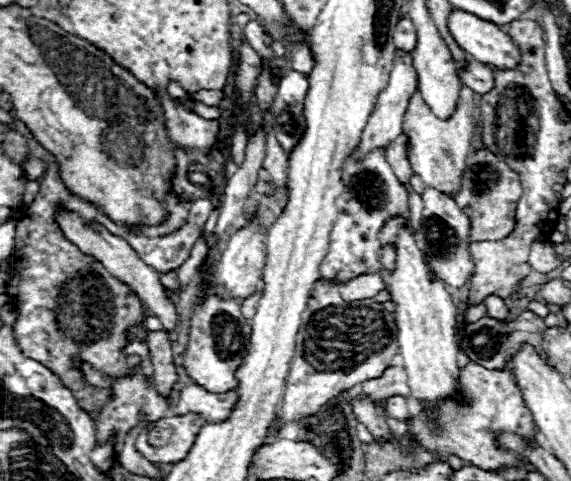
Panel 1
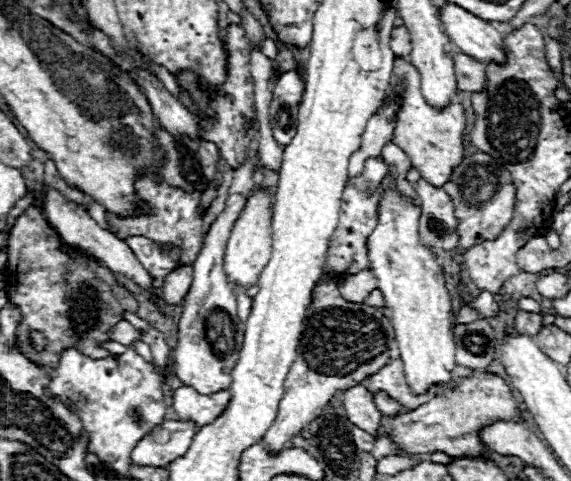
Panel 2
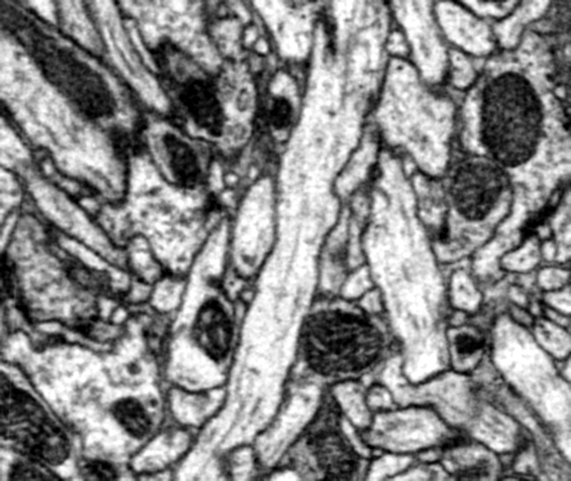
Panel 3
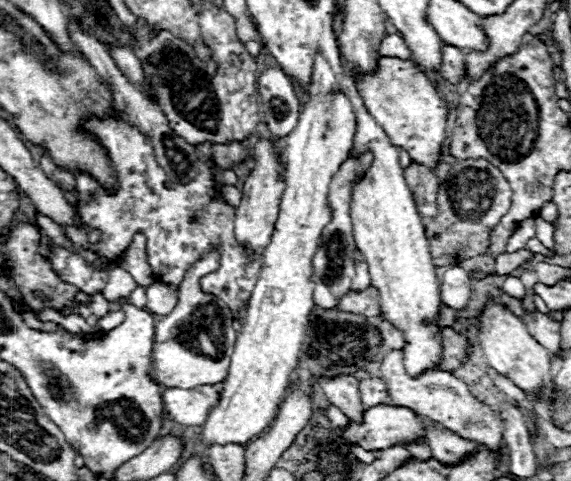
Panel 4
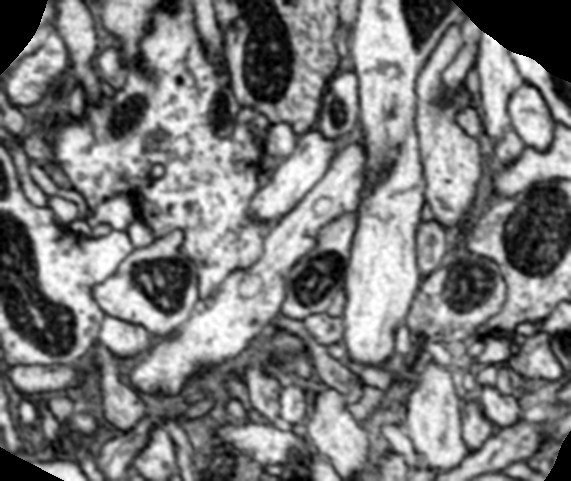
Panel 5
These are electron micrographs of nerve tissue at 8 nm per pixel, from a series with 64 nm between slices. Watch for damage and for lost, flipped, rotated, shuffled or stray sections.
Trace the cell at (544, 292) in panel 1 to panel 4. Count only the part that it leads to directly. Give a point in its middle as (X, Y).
(550, 276)

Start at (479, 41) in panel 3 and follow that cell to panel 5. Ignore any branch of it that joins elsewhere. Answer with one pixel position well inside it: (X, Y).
(531, 118)

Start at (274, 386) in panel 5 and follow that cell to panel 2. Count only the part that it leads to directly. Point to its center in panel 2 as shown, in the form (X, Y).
(358, 402)

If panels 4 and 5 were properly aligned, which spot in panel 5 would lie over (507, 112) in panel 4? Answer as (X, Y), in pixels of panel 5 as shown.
(541, 227)

